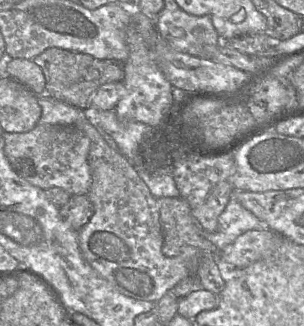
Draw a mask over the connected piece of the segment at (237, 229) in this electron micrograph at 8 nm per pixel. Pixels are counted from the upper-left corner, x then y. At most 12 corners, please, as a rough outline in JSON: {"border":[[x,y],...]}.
{"border":[[232,198],[218,218],[216,231],[204,236],[219,253],[249,230],[267,229]]}

